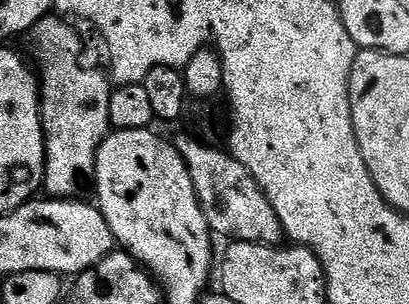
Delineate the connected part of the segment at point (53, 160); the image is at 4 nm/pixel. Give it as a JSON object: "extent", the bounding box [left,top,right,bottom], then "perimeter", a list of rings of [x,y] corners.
{"extent":[30,17,114,199],"perimeter":[[[60,17],[40,19],[30,32],[40,81],[46,153],[43,190],[53,199],[80,199],[94,187],[96,154],[112,127],[110,99],[114,87],[105,72],[104,76],[100,71],[91,71],[76,60],[80,55],[80,39],[64,23],[67,22]]]}

